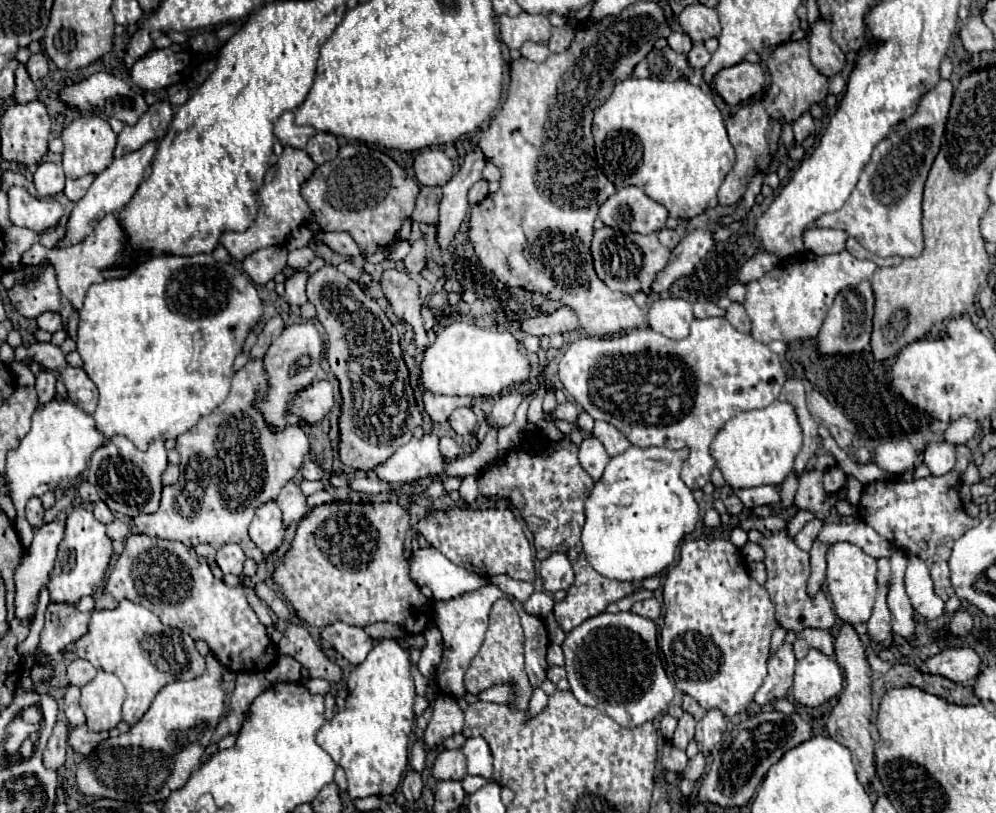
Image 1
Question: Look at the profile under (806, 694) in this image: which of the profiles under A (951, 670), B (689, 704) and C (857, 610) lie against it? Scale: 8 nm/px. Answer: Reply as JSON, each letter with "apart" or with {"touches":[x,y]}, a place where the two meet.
{"A":"apart","B":"apart","C":"apart"}

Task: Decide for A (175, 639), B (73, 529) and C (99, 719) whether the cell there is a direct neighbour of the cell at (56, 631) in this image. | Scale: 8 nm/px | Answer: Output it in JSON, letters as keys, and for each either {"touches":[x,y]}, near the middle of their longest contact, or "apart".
{"A":{"touches":[84,633]},"B":{"touches":[63,602]},"C":"apart"}

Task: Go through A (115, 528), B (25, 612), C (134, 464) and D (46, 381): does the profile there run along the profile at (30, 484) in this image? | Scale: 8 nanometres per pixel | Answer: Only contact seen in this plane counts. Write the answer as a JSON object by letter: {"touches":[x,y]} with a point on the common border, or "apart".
{"A":"apart","B":{"touches":[31,540]},"C":{"touches":[91,456]},"D":{"touches":[49,402]}}

